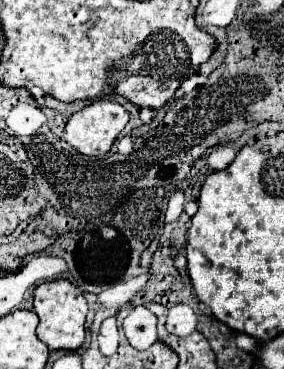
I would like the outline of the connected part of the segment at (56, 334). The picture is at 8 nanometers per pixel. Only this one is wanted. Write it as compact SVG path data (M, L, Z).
M58 278L58 280L50 280L50 282L40 284L34 292L34 312L40 318L36 334L52 350L74 352L84 344L84 334L86 334L84 322L86 322L88 306L86 306L84 294L74 284L70 284L68 280Z

